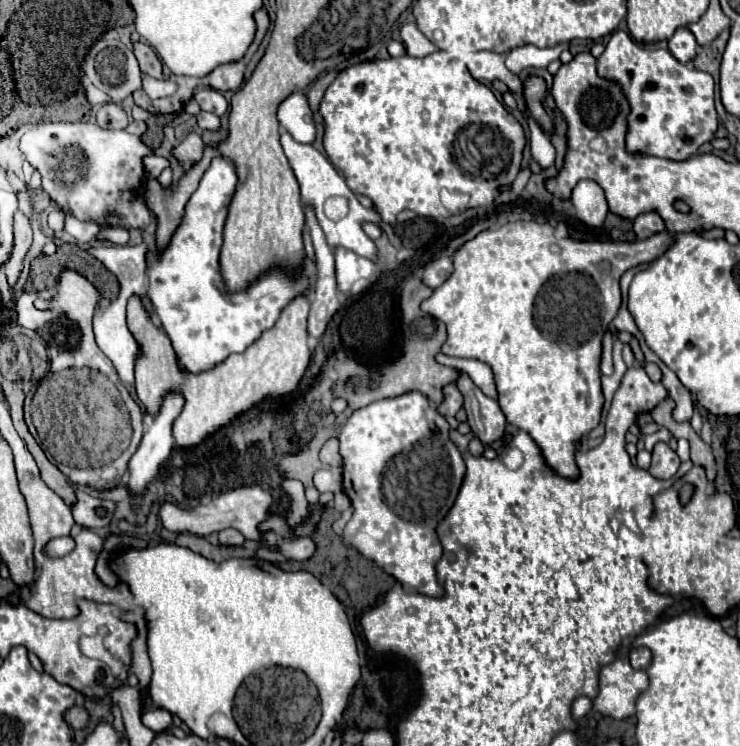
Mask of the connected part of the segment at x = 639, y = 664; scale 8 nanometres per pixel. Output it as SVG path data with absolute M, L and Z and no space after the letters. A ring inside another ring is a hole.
M639 647L629 653L629 663L633 669L645 669L649 661L651 661L651 651L647 647Z

